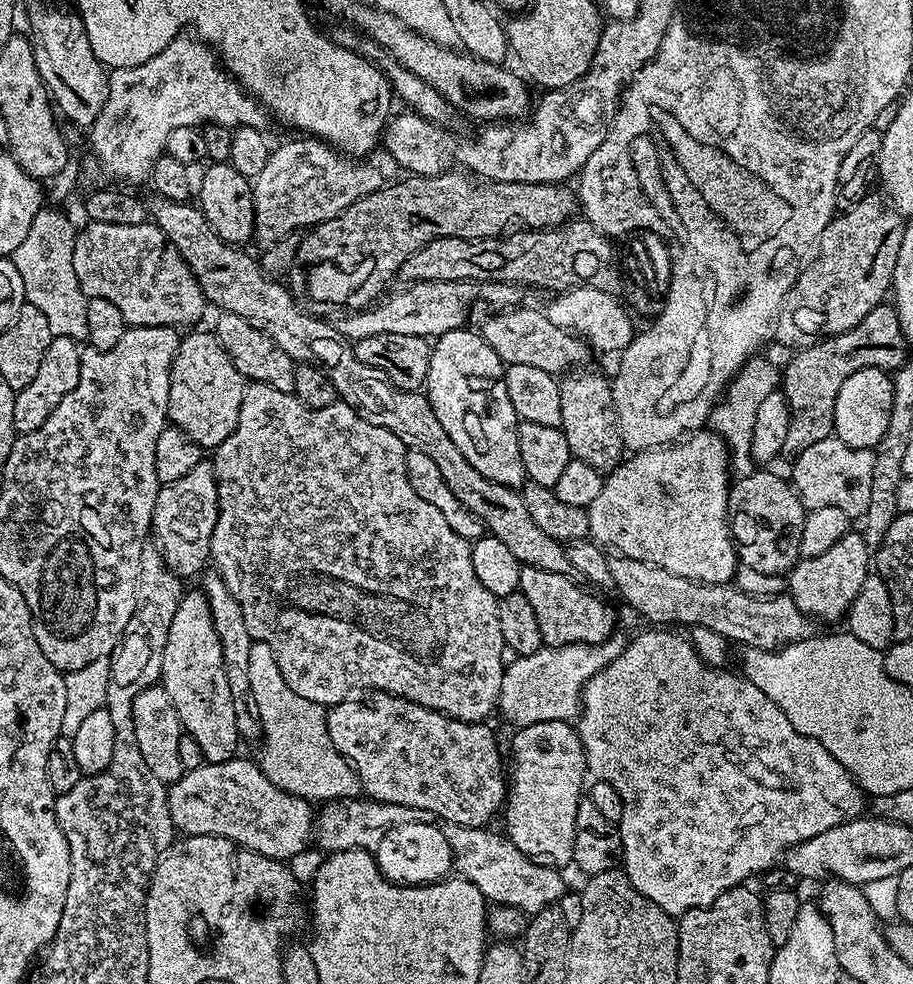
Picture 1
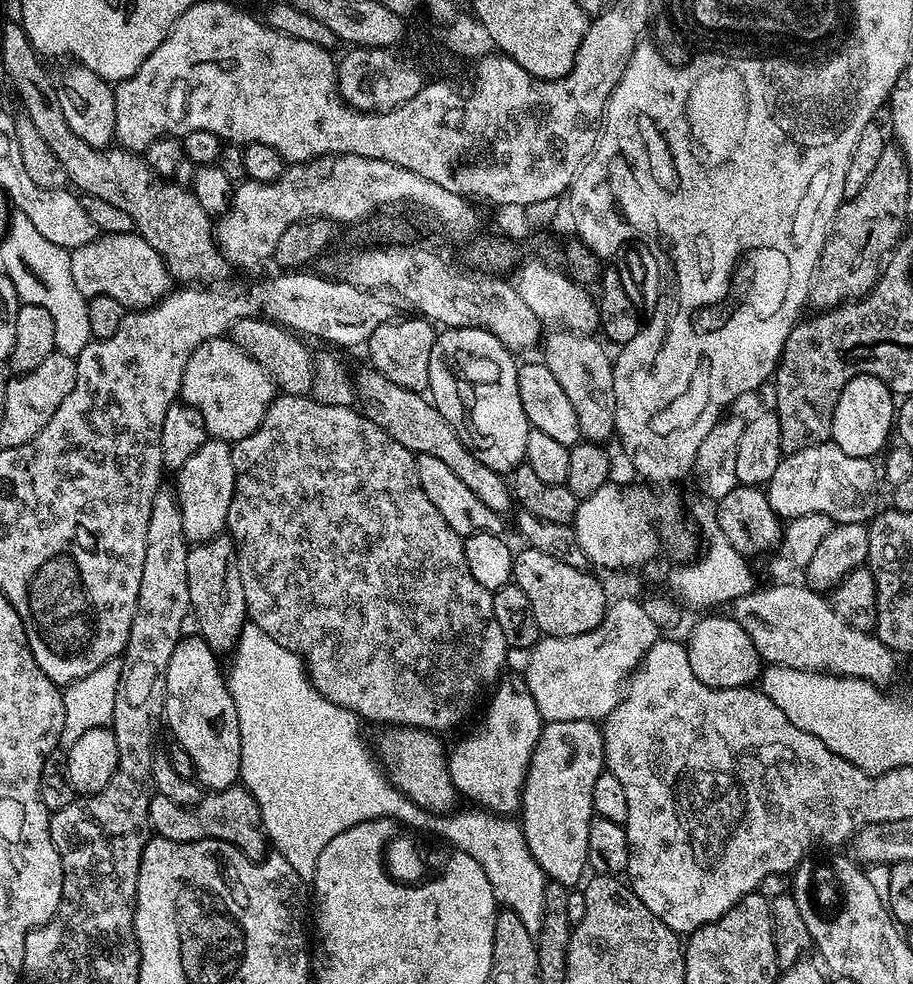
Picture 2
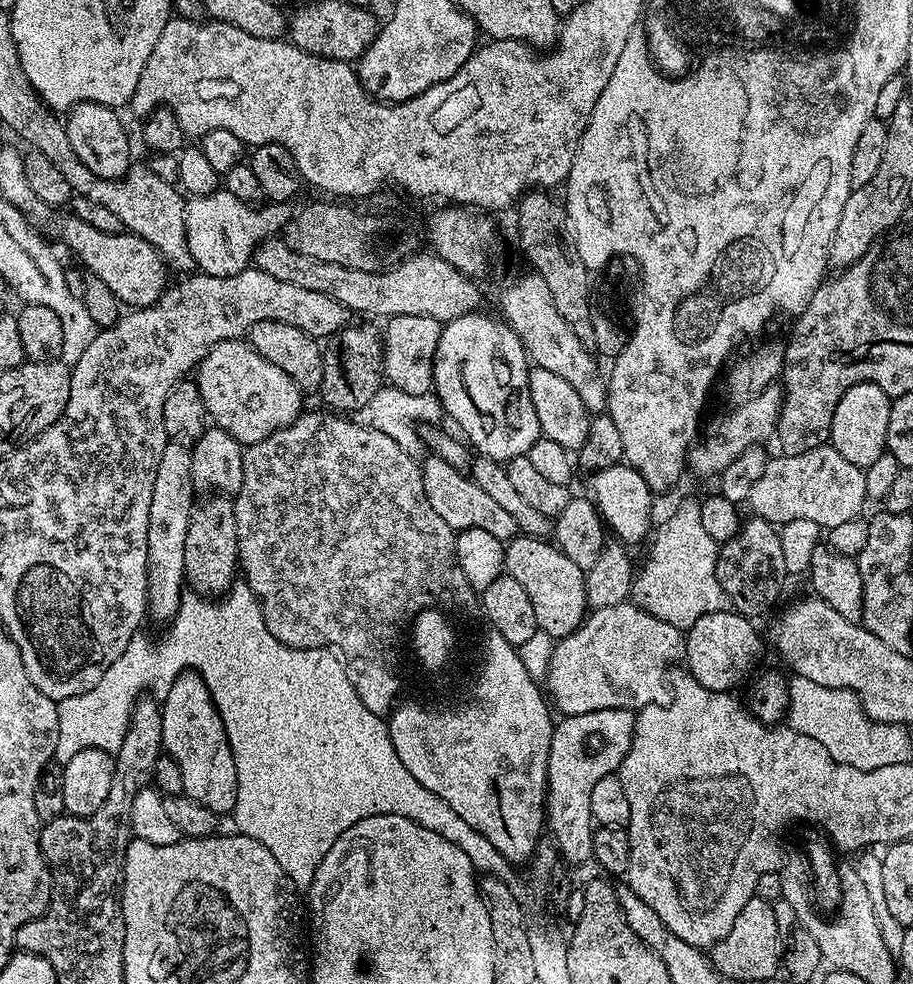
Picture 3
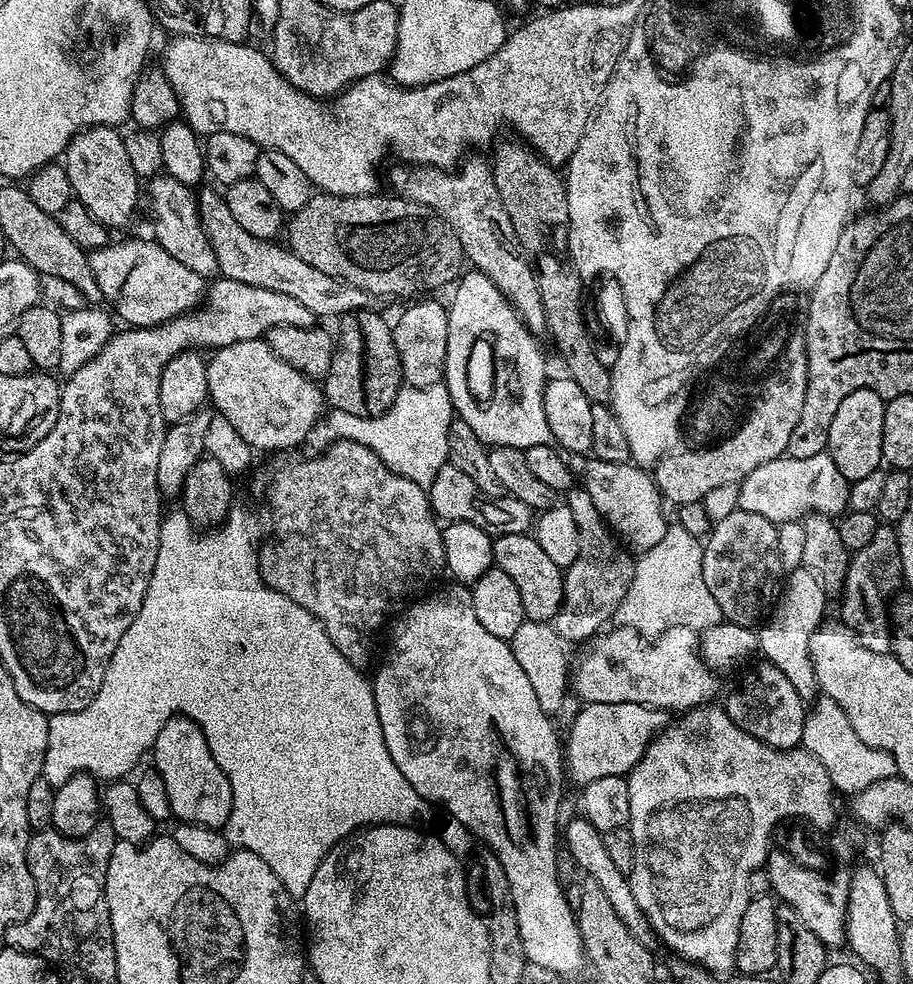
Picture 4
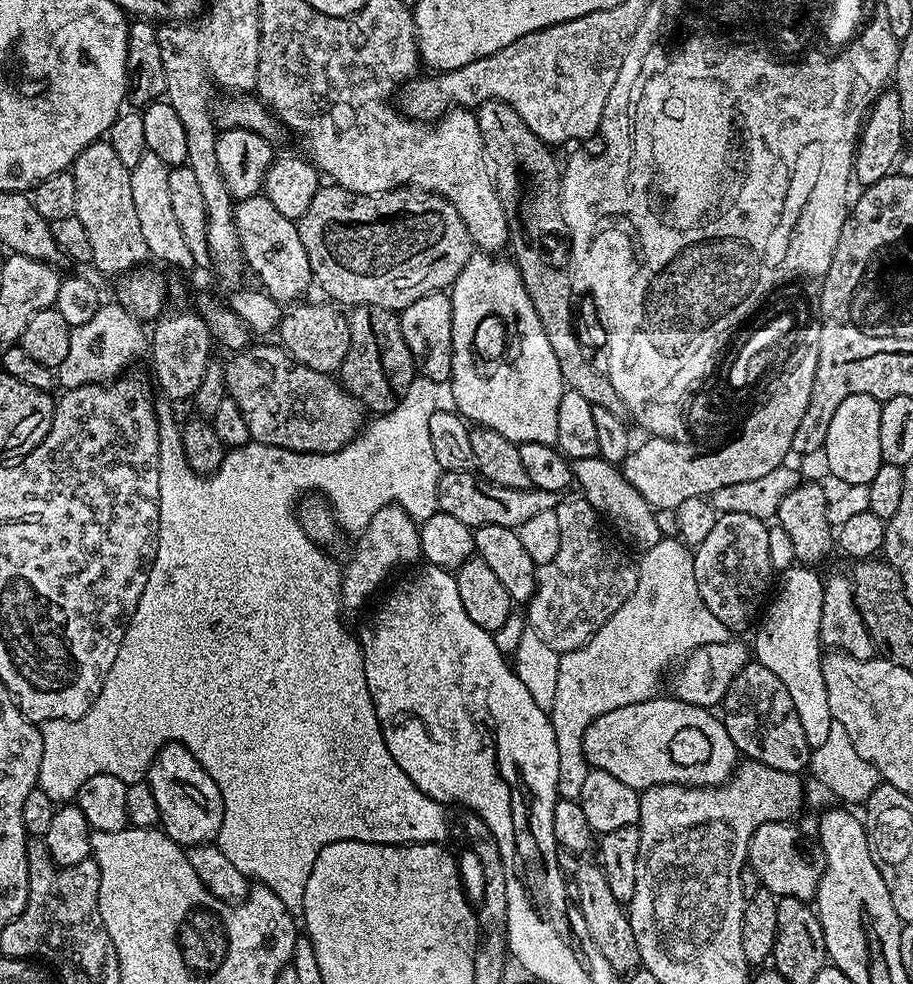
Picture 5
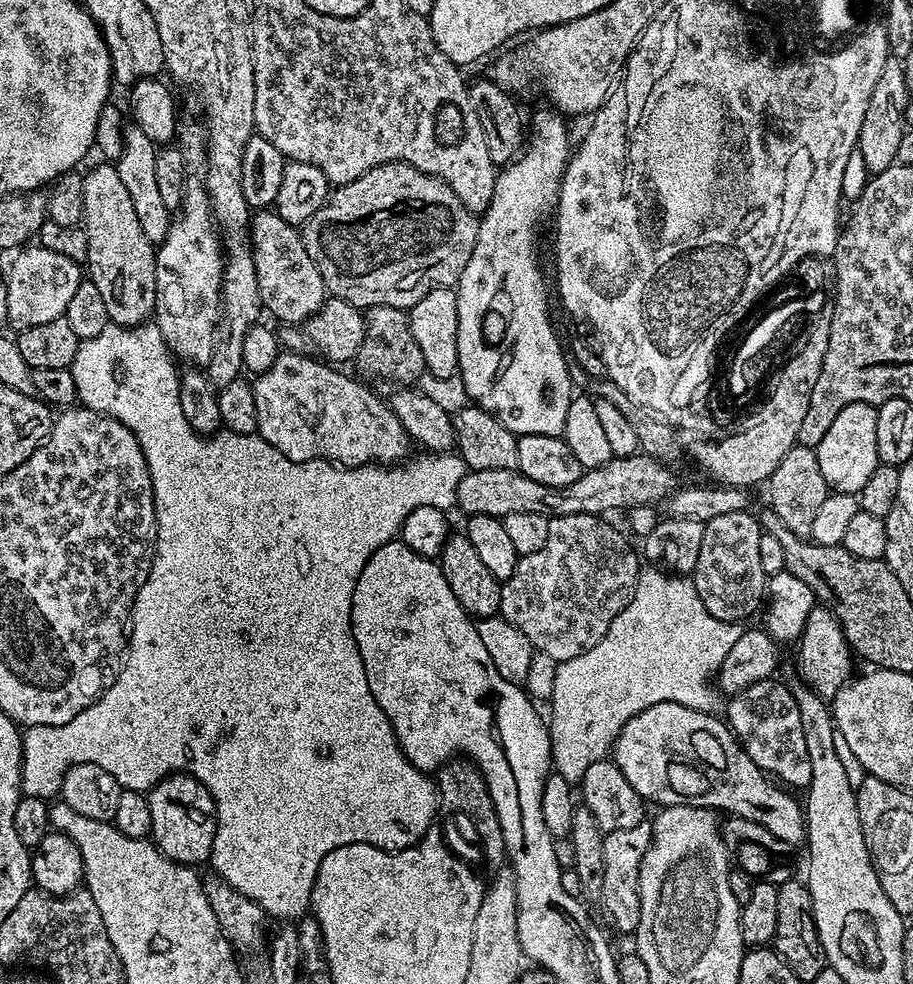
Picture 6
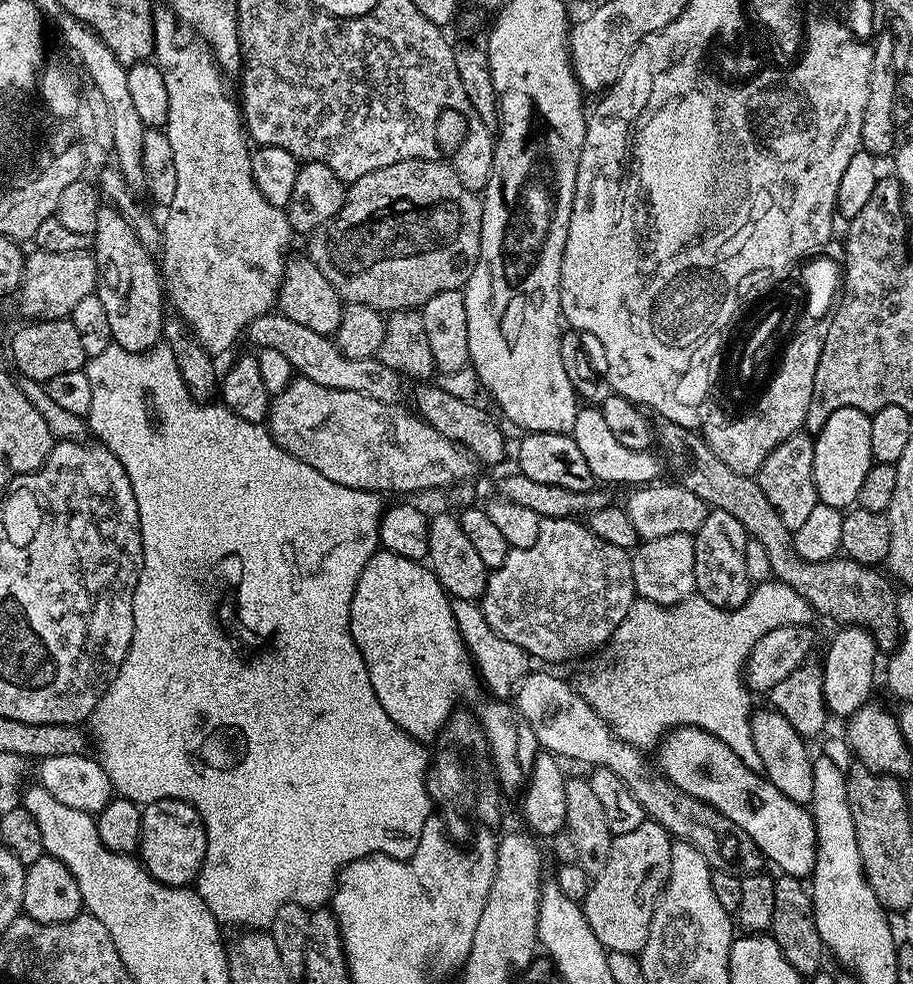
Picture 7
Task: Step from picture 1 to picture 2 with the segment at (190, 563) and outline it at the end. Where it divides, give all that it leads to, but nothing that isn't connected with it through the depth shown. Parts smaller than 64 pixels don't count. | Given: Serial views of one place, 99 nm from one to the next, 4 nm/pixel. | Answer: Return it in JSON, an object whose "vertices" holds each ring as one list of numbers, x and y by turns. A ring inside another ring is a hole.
{"vertices":[[208,439,175,473,174,491,182,510,182,530,185,540,193,545,212,540,225,531,230,514,230,502,236,489,236,471,232,444,226,440]]}

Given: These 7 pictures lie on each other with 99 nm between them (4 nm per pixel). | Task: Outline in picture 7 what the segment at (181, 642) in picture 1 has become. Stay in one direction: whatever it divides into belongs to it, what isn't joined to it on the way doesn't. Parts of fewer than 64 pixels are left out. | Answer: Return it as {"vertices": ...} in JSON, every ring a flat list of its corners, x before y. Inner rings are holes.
{"vertices":[[155,800,153,804,143,805,138,859,158,882,171,888,191,885,202,870,207,845,204,820,192,804,181,800]]}

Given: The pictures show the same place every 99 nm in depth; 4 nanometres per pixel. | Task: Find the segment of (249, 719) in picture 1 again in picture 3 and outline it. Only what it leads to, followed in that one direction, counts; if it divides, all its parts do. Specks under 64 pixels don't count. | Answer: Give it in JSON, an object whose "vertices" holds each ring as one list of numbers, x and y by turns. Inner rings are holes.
{"vertices":[[214,494,197,501,191,510,183,551,184,577,187,585,200,595,218,598,235,583,240,551,234,508,235,503,229,497]]}

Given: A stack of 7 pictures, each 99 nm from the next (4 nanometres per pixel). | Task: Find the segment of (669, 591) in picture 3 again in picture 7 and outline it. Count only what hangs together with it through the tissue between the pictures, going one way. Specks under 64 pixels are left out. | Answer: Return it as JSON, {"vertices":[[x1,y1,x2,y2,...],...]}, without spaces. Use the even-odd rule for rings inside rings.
{"vertices":[[775,578,767,580,765,584,755,585,746,602,737,608,719,608,698,594,669,608,637,598,607,645,606,653,612,664,590,669,578,683,578,691,617,738,635,748,655,749,674,728,701,728,726,742,726,746,730,746,730,750,734,750,734,754,738,754,738,758,750,770,760,772,762,758,758,758,758,750,754,750,752,733,753,697,744,673,748,655,756,643,772,630,784,628,788,624,811,625,812,620,814,613,806,598,802,598,798,590]]}

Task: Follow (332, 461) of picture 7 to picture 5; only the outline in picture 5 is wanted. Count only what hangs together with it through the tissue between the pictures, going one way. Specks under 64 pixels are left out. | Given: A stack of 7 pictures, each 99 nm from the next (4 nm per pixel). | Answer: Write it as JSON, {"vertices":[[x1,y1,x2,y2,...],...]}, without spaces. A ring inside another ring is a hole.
{"vertices":[[253,343,244,351,235,353,232,361,224,364,228,395,238,410,242,410,246,426,250,426,252,440,257,444,269,444,295,452,336,452,339,448,345,448,361,431,362,405,349,394,339,379,327,372,310,370,310,366,302,366,283,347,273,344]]}

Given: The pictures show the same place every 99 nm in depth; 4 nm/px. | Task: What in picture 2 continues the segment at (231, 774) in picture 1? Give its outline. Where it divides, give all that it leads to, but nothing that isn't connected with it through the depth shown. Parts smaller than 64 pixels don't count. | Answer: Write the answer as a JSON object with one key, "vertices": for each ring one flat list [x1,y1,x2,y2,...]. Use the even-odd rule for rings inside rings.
{"vertices":[[242,786,201,795,199,802,191,808,178,802,170,802,170,798,165,796,153,795,148,822,155,835,174,842,225,840,236,848,241,848,252,860,259,860,266,852,266,837,260,826,260,811,254,798]]}

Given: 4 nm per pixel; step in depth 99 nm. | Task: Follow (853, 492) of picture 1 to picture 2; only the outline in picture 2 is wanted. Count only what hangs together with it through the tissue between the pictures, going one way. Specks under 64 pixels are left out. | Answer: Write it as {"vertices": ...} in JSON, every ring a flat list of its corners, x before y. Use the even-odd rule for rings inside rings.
{"vertices":[[831,442,827,444,819,444,818,446,810,446,806,450,789,452,780,459,778,462,778,470,774,470,774,478,770,478,770,482,766,485,768,501,773,510,776,511,777,516,783,518,785,521,798,518,802,514,826,514,837,524,868,524,878,511,878,505,876,505,876,472,878,476,878,468,877,465,875,468,872,464,875,463,869,458,854,458,850,454,845,454,837,444]]}

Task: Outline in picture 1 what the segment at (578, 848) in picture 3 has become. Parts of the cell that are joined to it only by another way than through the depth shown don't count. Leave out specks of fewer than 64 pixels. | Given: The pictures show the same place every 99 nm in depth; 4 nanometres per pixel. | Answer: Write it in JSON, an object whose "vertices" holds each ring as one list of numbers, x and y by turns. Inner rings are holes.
{"vertices":[[551,720,550,722,534,722,526,724,515,729,516,732,512,736,512,764,510,760,510,783,508,784,508,795,506,803,502,809,502,820,504,816,504,828,507,838,510,842,514,842,514,846,518,846,518,850,522,850,522,854,526,854,532,860,538,860,542,864,549,866,566,866,572,864,572,855,574,854,574,828,578,818,578,806,582,797,586,792,586,780,584,784,584,776,589,775,588,771,588,755,584,753,584,743,580,737,579,731,567,720]]}

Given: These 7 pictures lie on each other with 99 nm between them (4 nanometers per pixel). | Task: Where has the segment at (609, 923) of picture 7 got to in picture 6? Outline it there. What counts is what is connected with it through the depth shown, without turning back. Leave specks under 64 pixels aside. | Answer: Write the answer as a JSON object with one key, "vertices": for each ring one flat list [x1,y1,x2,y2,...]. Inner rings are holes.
{"vertices":[[645,822,630,826,627,830,614,830,604,833,602,846,602,890,598,903,604,907,604,916,620,932,635,933,640,921,640,867,646,850,652,847,652,825]]}

